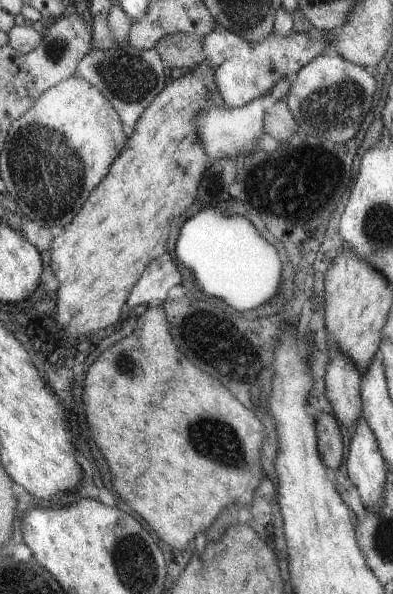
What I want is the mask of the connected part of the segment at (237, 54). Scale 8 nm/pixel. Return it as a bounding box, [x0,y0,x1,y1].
[201,23,327,108]

